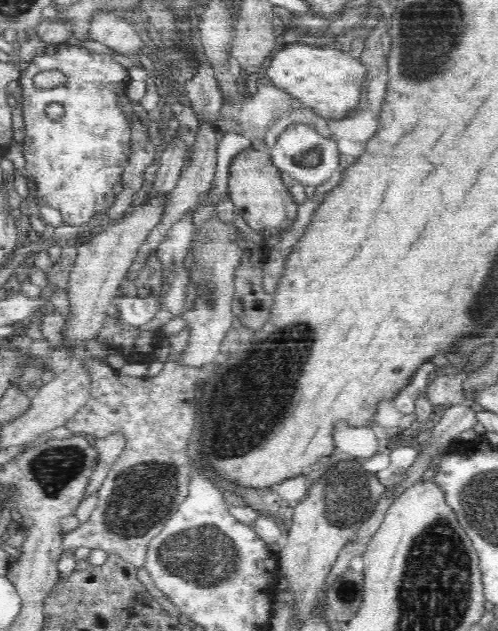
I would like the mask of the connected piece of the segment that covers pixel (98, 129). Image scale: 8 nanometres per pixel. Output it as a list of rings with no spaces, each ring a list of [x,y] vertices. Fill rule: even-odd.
[[[67,44],[49,45],[44,54],[35,56],[27,62],[27,70],[21,76],[21,110],[25,125],[26,138],[23,154],[26,161],[25,170],[32,187],[39,199],[61,213],[64,225],[85,226],[95,214],[107,210],[115,202],[113,186],[122,181],[127,160],[131,154],[131,128],[125,120],[125,114],[119,106],[118,93],[125,93],[129,80],[128,72],[121,64],[109,55],[89,52],[83,47]],[[59,70],[67,78],[63,86],[55,86],[49,90],[38,90],[33,78],[40,72]],[[51,103],[62,105],[65,114],[61,122],[49,120],[47,107]]]

